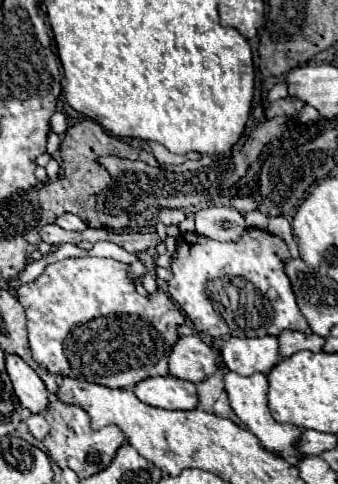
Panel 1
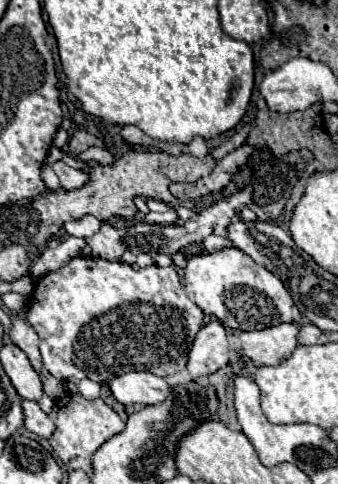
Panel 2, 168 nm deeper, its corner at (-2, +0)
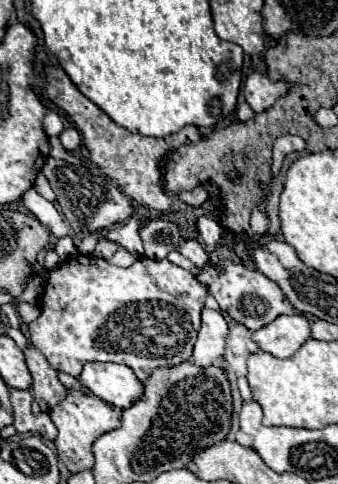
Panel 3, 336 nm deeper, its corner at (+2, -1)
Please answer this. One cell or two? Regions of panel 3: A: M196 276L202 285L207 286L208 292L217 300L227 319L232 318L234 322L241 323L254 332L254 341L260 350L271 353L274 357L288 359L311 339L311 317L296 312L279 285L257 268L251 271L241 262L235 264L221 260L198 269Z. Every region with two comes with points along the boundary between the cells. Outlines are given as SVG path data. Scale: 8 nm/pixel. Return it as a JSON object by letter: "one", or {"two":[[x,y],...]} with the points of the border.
{"A":{"two":[[295,312],[279,314],[267,324],[253,331]]}}

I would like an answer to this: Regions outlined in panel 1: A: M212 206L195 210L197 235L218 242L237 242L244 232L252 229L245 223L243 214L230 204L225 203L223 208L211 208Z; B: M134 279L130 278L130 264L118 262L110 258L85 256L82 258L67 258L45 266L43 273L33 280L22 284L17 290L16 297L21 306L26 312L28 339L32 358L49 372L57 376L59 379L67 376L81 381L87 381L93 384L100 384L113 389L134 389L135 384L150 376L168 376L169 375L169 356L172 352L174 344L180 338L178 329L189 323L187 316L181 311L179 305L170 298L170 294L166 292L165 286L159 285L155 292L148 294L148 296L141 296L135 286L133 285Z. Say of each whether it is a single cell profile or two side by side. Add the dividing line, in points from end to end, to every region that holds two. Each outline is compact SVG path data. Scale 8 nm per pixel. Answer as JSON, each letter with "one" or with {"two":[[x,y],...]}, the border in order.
{"A":"one","B":"one"}

